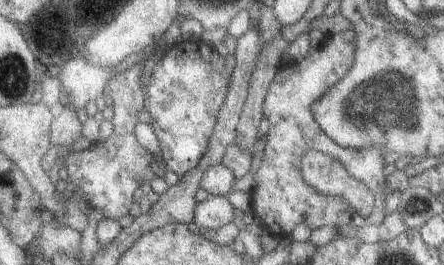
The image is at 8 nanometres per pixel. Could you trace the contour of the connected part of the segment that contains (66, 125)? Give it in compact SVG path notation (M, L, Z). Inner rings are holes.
M64 106L60 116L56 116L51 123L49 140L51 145L66 146L71 149L83 135L83 124L81 124L77 112L70 106Z

